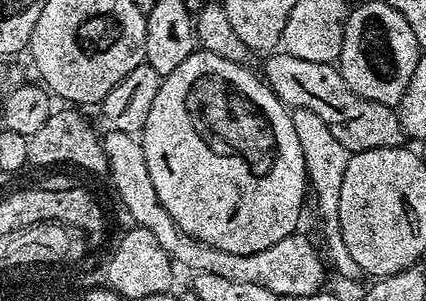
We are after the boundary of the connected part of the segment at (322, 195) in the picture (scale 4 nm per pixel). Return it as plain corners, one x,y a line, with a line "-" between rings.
294,109
291,113
293,128
296,129
297,140
301,143
302,156
305,158
308,185
310,186
313,202
317,204
319,216
322,219
323,234
327,250
325,252
332,269
345,280
362,279
363,273
357,260
349,253
345,245
340,228
340,200
341,185
345,178
345,170
348,168
350,151
343,144
338,143
329,126
316,113
307,109

